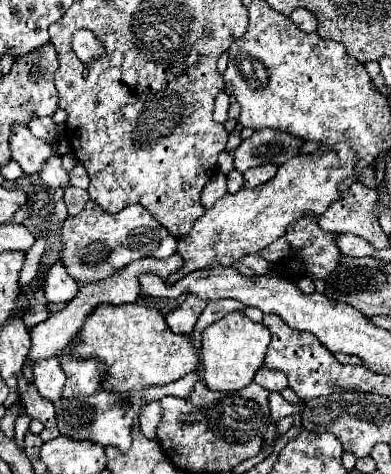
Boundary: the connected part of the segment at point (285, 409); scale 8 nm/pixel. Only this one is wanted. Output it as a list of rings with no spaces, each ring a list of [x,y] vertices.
[[[271,393],[271,395],[269,395],[269,407],[271,407],[271,411],[275,411],[273,423],[279,423],[279,419],[285,417],[285,415],[293,415],[293,413],[299,413],[299,411],[301,411],[299,407],[287,403],[287,401],[281,397],[281,393]]]

